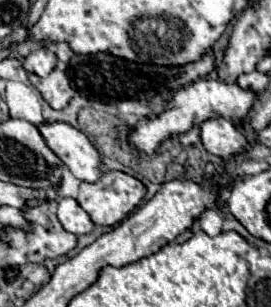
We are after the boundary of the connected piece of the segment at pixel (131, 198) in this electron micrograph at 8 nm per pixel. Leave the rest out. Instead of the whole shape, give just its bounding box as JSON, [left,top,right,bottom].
[77,170,145,226]

